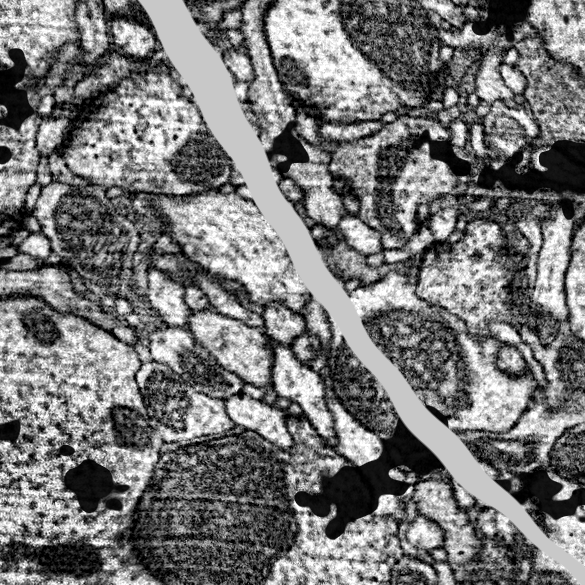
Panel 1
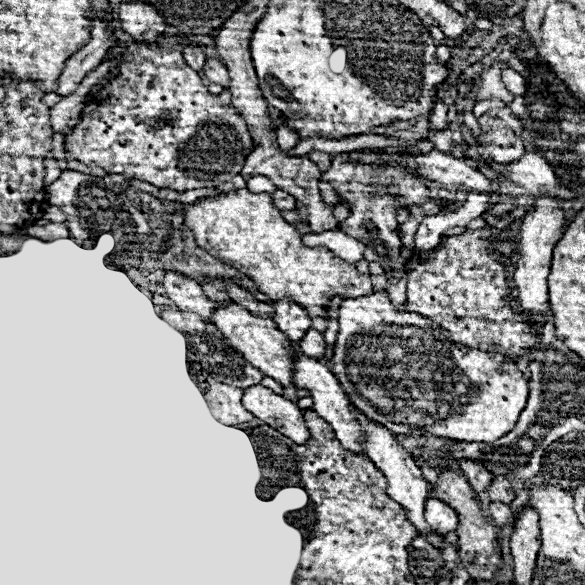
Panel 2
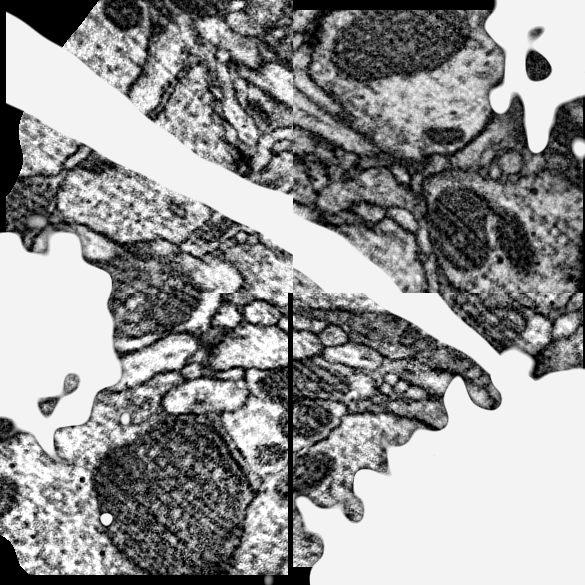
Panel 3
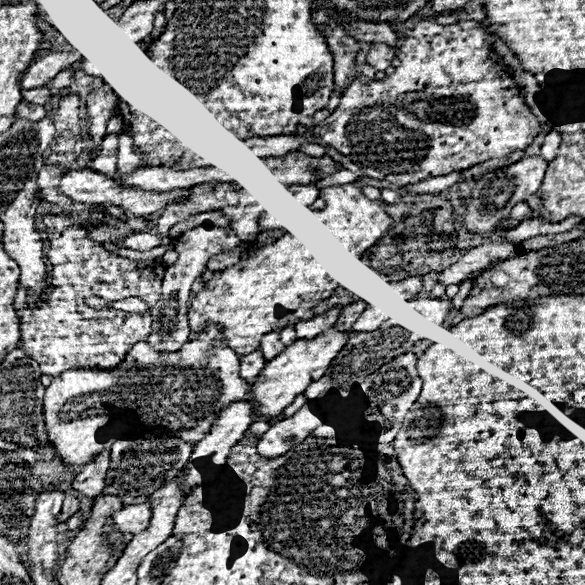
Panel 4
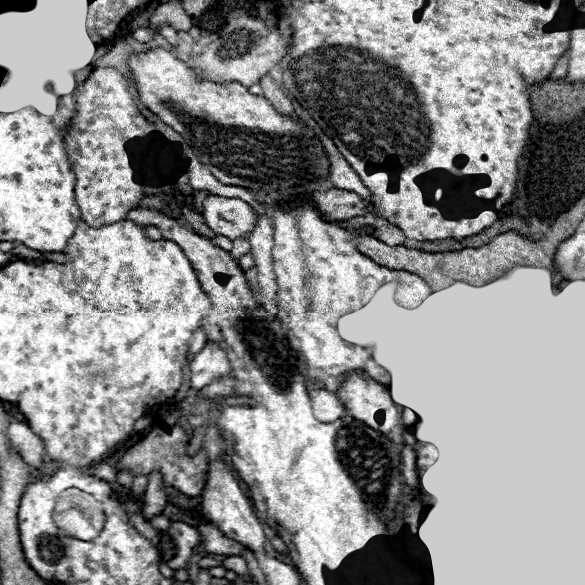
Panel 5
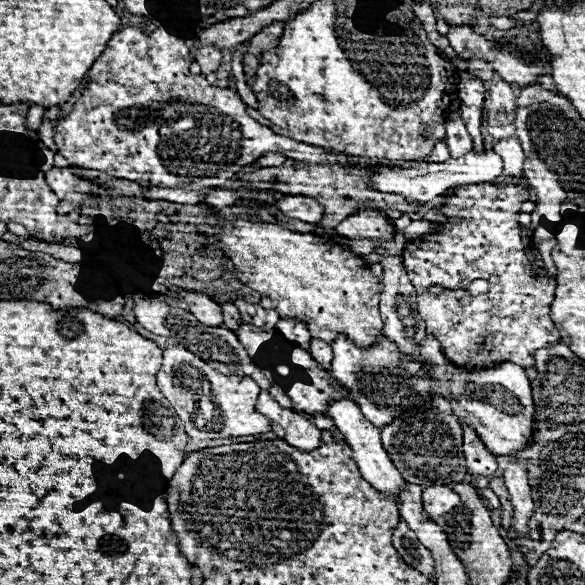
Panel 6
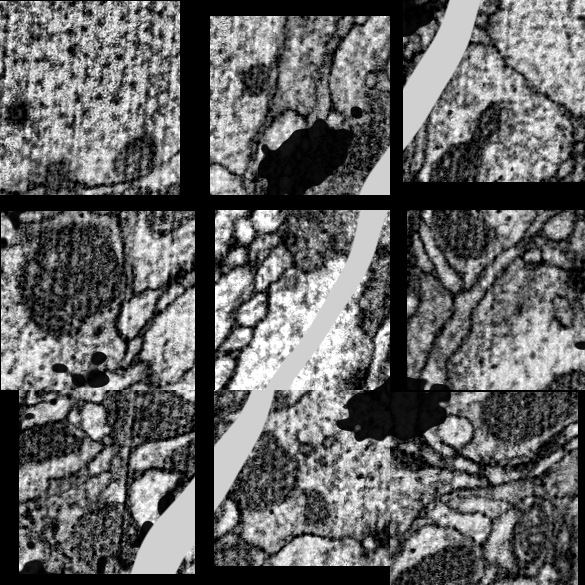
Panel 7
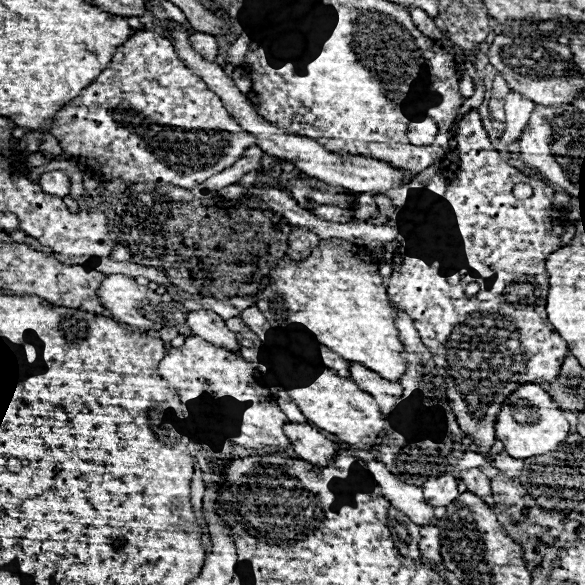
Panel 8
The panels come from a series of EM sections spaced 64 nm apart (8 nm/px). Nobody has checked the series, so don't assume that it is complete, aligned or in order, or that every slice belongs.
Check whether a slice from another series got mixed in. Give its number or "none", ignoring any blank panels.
5

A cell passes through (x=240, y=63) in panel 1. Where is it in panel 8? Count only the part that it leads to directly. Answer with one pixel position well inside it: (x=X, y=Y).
(x=204, y=44)

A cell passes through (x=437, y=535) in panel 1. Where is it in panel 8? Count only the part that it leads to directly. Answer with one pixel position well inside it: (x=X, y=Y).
(x=441, y=490)

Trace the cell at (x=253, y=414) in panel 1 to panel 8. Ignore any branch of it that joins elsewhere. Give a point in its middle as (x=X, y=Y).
(x=309, y=445)

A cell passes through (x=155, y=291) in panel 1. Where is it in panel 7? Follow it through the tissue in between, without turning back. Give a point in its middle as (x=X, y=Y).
(x=266, y=217)

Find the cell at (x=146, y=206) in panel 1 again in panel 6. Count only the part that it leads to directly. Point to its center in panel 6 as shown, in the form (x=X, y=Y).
(x=305, y=278)

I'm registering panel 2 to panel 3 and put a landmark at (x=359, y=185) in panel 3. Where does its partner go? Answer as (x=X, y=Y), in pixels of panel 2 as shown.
(x=313, y=189)

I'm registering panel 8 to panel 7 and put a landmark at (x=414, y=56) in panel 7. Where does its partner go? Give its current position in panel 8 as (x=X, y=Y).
(x=78, y=168)

